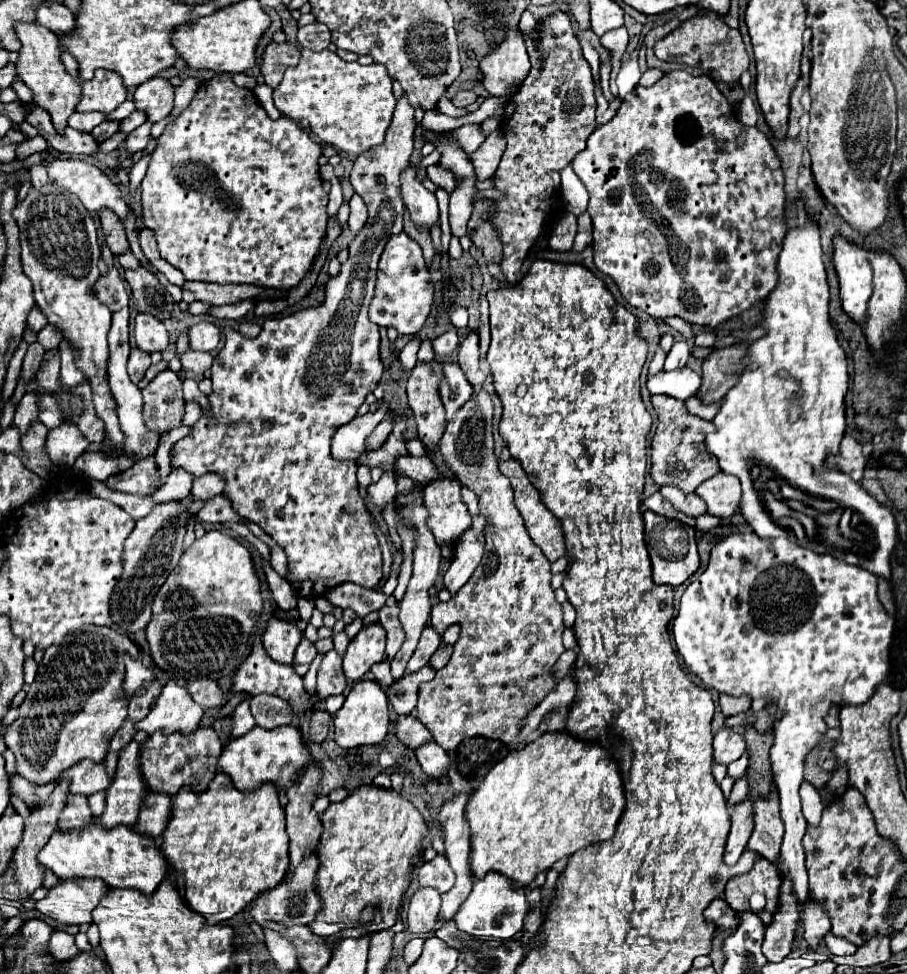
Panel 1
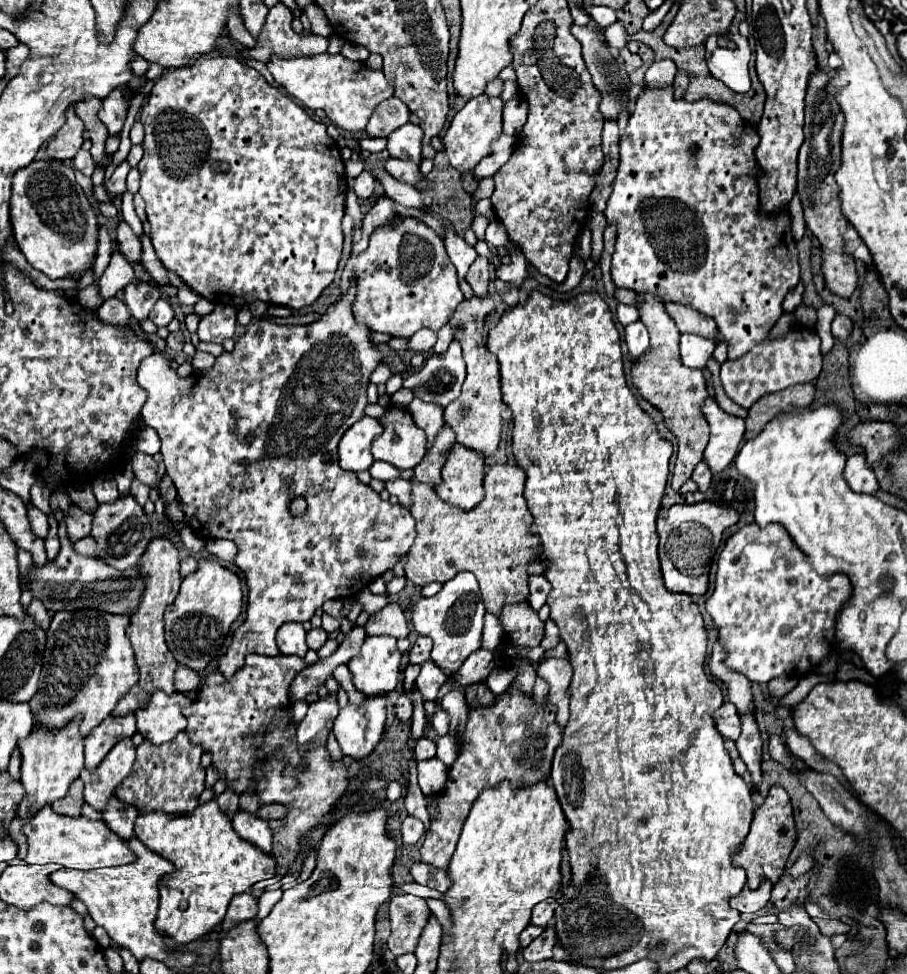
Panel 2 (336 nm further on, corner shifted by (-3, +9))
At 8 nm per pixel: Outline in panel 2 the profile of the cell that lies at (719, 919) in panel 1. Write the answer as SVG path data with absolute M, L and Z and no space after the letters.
M763 879L757 889L743 887L743 891L731 899L731 907L735 907L741 913L757 913L767 905L771 897L771 889L773 889L773 883L769 879Z

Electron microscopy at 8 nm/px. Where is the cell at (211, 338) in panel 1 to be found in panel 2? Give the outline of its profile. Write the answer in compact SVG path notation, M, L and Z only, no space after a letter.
M217 305L213 313L205 315L199 323L197 335L201 341L223 343L235 335L237 325L237 309L231 305Z

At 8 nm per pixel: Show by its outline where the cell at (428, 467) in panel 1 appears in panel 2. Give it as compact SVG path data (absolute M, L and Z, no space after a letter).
M389 405L379 423L385 431L373 441L375 461L391 463L399 471L415 469L425 455L427 435L413 423L411 413L407 409Z

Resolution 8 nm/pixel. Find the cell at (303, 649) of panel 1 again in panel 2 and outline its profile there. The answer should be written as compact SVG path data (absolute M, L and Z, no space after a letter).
M311 629L309 633L307 633L307 645L309 645L309 649L313 649L313 651L317 651L325 641L327 641L327 631L325 629Z

